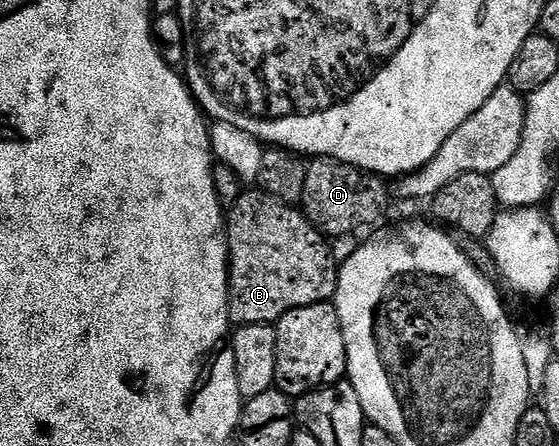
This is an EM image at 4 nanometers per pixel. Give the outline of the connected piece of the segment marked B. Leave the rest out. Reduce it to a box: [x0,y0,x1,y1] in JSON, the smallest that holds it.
[227,190,339,325]

